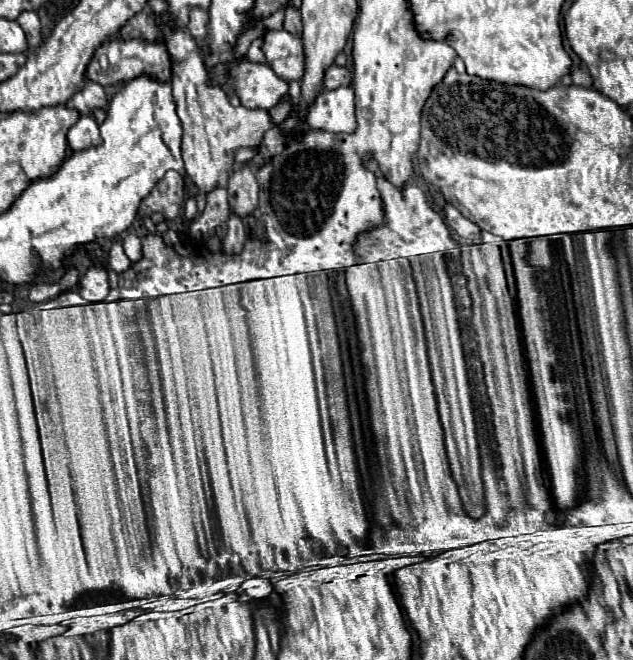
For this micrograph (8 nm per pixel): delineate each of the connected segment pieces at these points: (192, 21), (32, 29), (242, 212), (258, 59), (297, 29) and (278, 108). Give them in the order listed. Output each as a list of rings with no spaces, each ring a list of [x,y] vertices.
[[[193,9],[191,15],[189,15],[189,33],[193,35],[193,39],[197,43],[201,43],[205,39],[205,33],[207,33],[207,23],[209,23],[209,13],[205,9]]]
[[[23,11],[17,17],[17,23],[25,31],[27,41],[29,41],[29,47],[37,47],[41,43],[41,23],[39,23],[37,13],[35,11]]]
[[[243,165],[229,177],[227,189],[231,211],[237,217],[245,219],[259,207],[259,183],[247,165]]]
[[[255,39],[253,43],[251,43],[251,47],[247,49],[247,59],[249,61],[253,61],[253,63],[265,63],[265,55],[263,55],[263,51],[261,51],[261,45],[263,45],[263,39]]]
[[[287,9],[287,11],[285,11],[283,29],[289,31],[289,33],[295,33],[295,35],[301,33],[301,15],[299,15],[297,9]]]
[[[287,95],[287,97],[283,97],[283,101],[281,101],[281,103],[277,103],[273,109],[269,109],[271,119],[273,119],[273,123],[275,123],[275,125],[283,123],[283,121],[285,121],[285,117],[289,115],[289,111],[291,111],[291,97],[289,97],[289,95]]]

